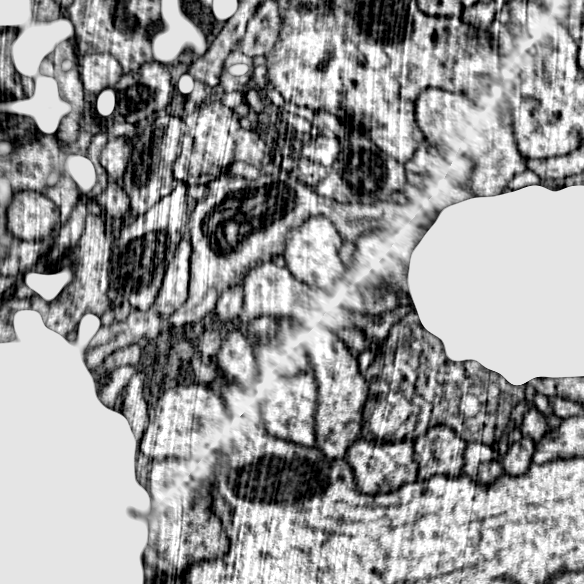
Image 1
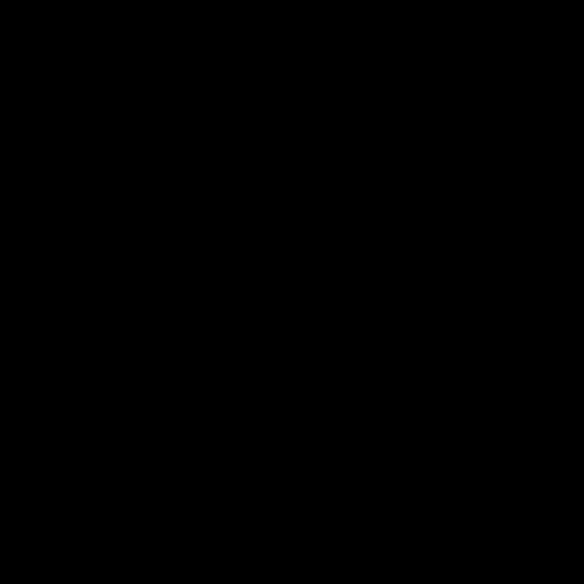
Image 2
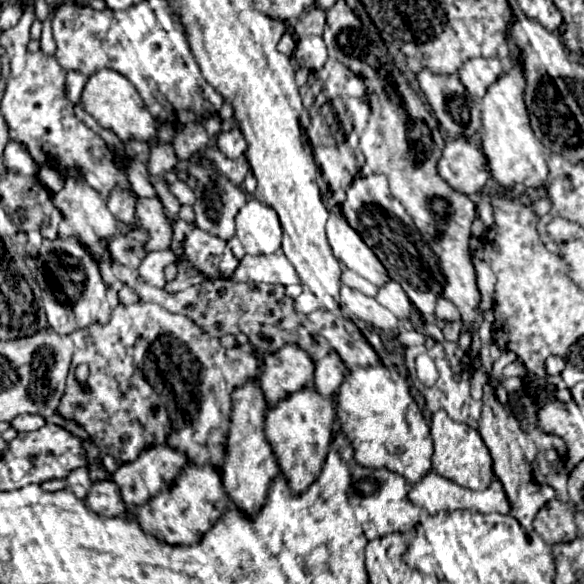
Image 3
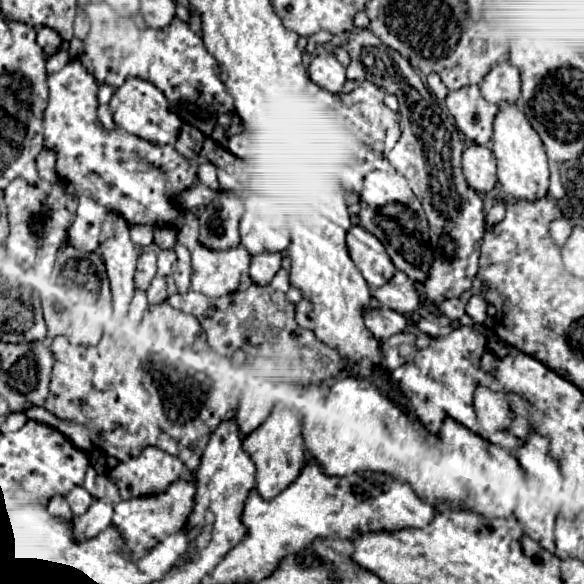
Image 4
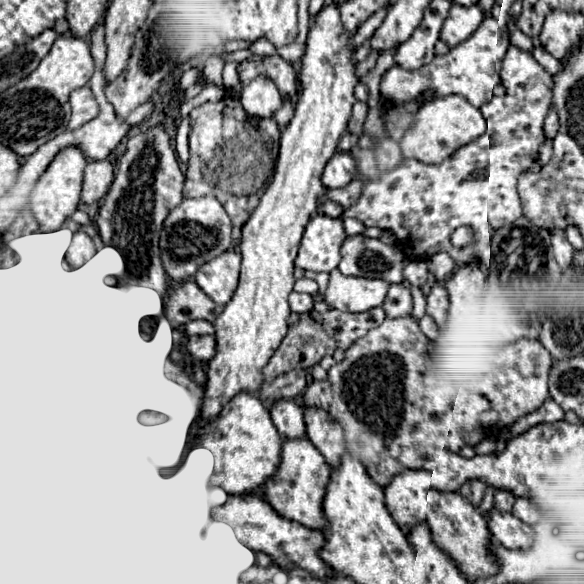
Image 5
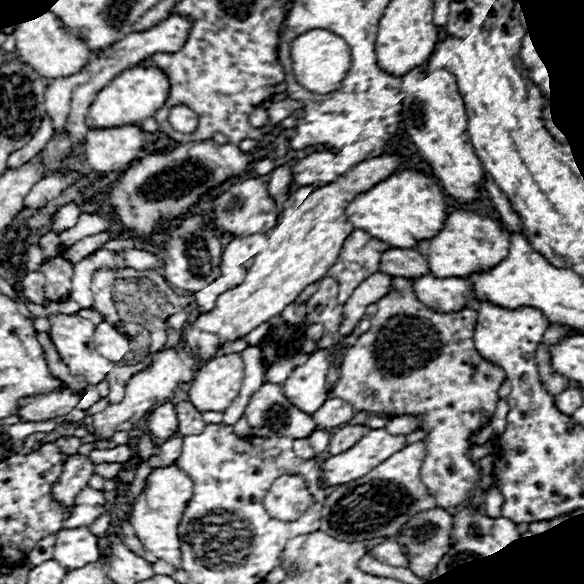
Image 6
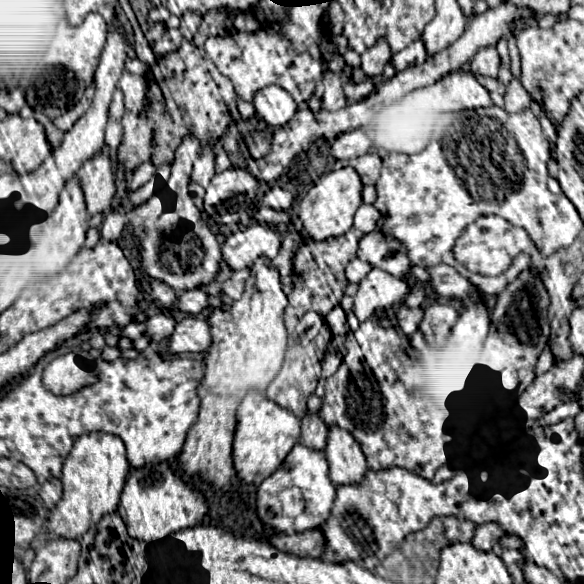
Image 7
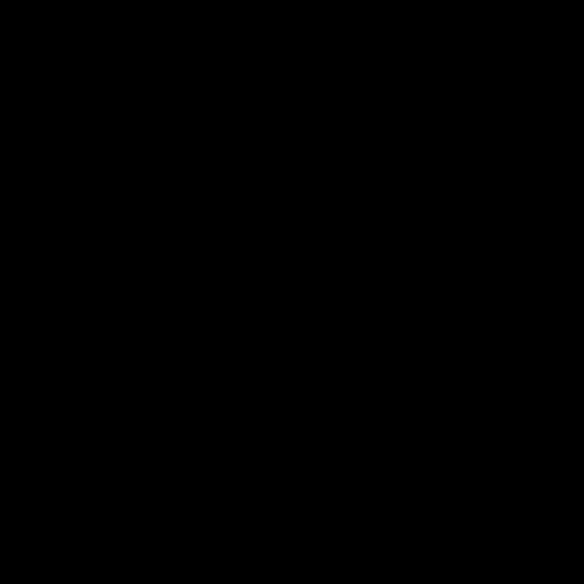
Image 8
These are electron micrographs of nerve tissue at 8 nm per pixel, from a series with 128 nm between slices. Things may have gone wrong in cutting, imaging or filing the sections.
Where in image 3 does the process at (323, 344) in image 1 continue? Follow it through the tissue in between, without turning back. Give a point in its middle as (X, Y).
(245, 482)

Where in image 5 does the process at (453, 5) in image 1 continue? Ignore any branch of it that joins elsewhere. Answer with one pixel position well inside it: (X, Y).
(418, 52)

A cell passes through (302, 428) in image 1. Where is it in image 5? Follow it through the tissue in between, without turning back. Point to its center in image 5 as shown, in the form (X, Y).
(295, 491)

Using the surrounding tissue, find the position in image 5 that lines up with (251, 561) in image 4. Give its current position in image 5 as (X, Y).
(321, 580)

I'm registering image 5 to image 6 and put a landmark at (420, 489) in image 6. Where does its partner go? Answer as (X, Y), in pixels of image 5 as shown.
(528, 349)

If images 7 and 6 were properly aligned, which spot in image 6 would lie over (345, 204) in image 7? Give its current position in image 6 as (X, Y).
(220, 398)

